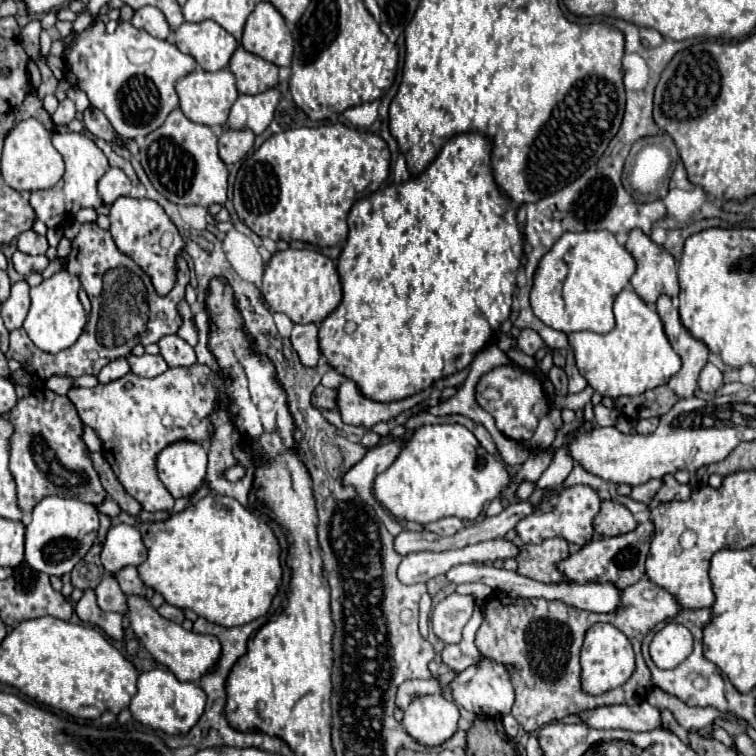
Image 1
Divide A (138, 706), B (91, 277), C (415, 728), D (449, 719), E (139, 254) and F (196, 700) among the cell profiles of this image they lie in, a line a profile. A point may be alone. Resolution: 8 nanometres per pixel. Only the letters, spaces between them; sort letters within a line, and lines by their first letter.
A F
B
C D
E

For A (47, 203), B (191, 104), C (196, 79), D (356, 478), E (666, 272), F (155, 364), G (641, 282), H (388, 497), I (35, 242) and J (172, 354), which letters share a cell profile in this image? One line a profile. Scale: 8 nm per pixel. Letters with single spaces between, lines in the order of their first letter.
A
B C
D
E G
F
H
I
J

